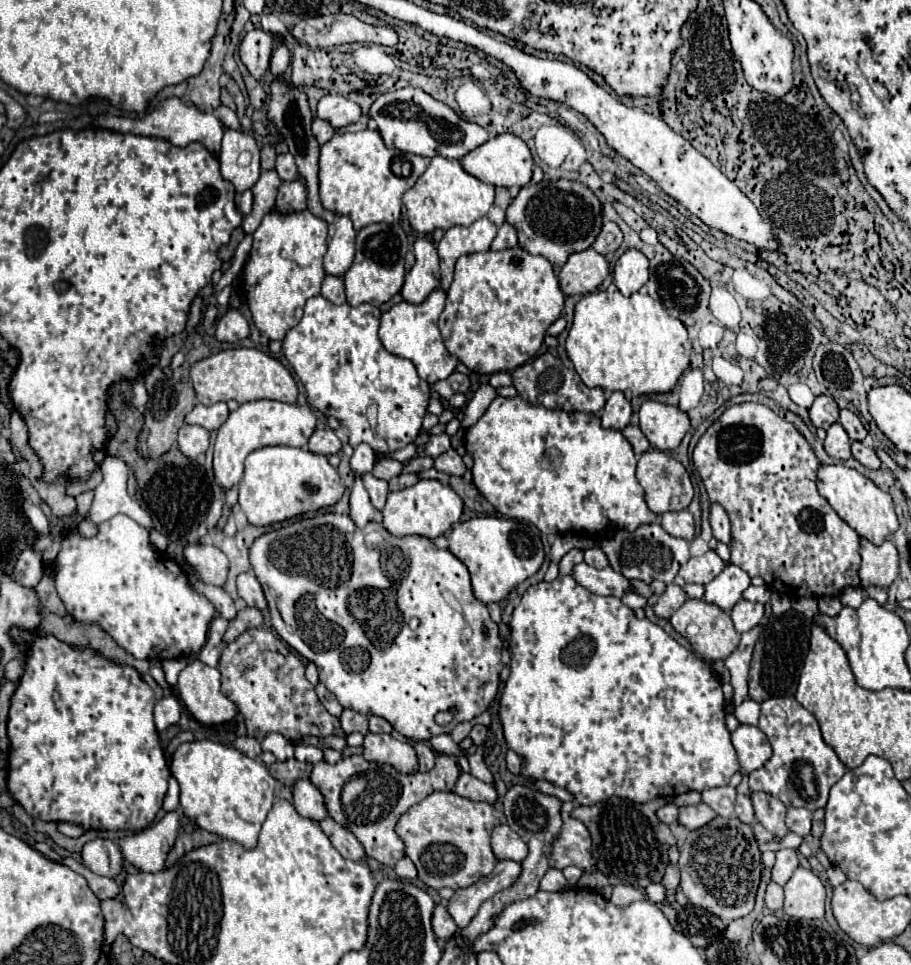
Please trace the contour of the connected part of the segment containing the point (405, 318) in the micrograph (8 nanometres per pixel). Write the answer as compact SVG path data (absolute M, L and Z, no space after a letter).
M438 288L422 304L402 302L392 306L388 312L382 314L382 322L380 322L380 342L384 344L384 348L396 356L412 360L418 370L418 376L428 384L448 378L458 364L458 358L446 350L438 328L438 318L444 310L444 300L446 300L446 292Z

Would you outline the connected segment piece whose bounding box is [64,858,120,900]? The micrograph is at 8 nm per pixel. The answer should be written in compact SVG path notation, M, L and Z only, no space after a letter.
M64 858L64 864L66 864L66 866L70 866L74 872L82 874L82 876L88 880L88 884L90 884L92 892L94 892L100 900L116 898L116 896L120 894L120 886L116 884L116 880L112 880L112 878L104 878L104 876L98 876L98 874L90 872L84 864L76 862L74 858Z

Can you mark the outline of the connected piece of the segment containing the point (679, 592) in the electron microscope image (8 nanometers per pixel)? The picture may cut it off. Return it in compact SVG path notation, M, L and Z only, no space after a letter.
M670 584L664 594L660 594L660 596L652 594L652 596L648 598L648 606L652 606L654 614L660 616L660 618L666 618L666 620L668 620L684 602L686 602L686 592L684 592L678 584Z

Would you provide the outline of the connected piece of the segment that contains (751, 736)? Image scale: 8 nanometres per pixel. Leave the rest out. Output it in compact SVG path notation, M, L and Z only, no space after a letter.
M740 724L732 732L732 744L736 748L742 774L750 774L752 770L758 770L772 756L770 742L758 726Z

